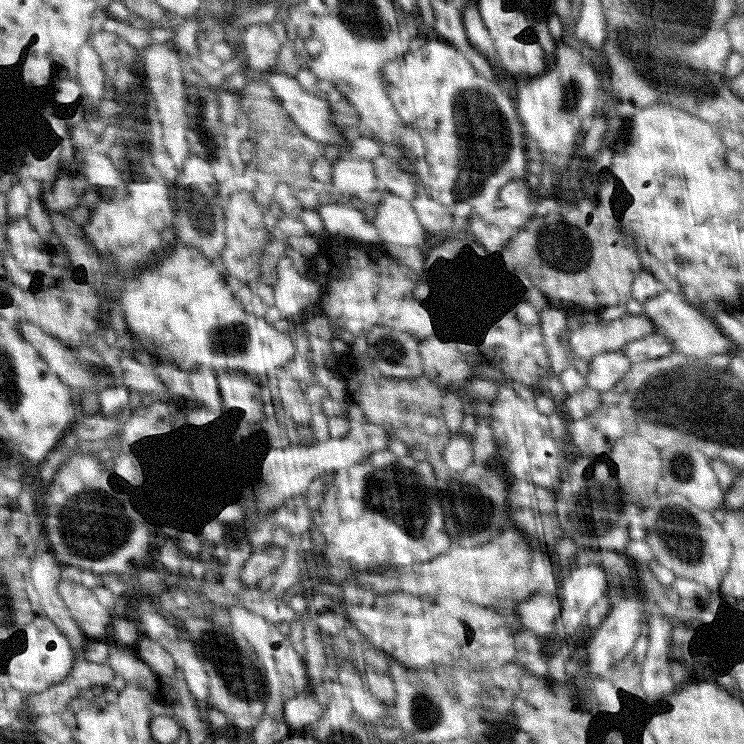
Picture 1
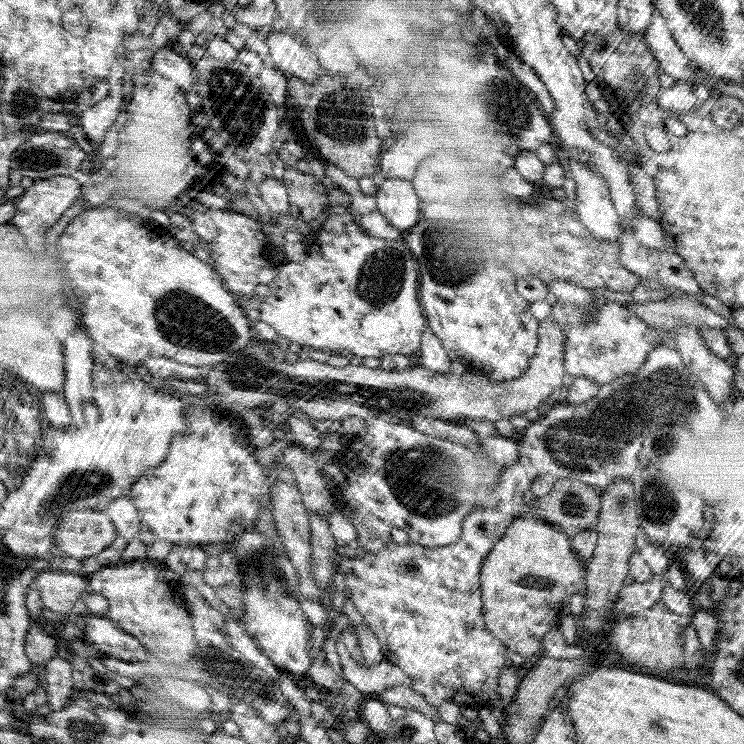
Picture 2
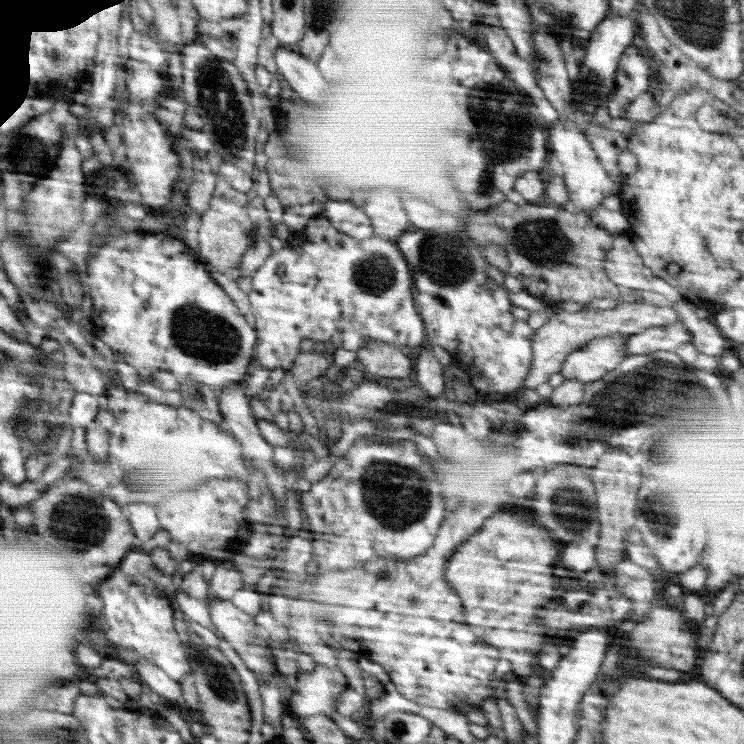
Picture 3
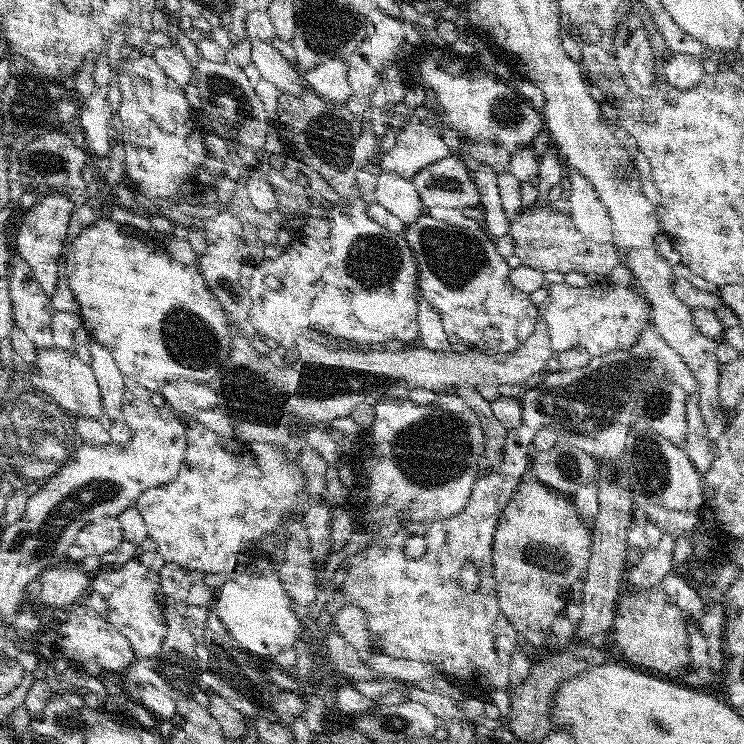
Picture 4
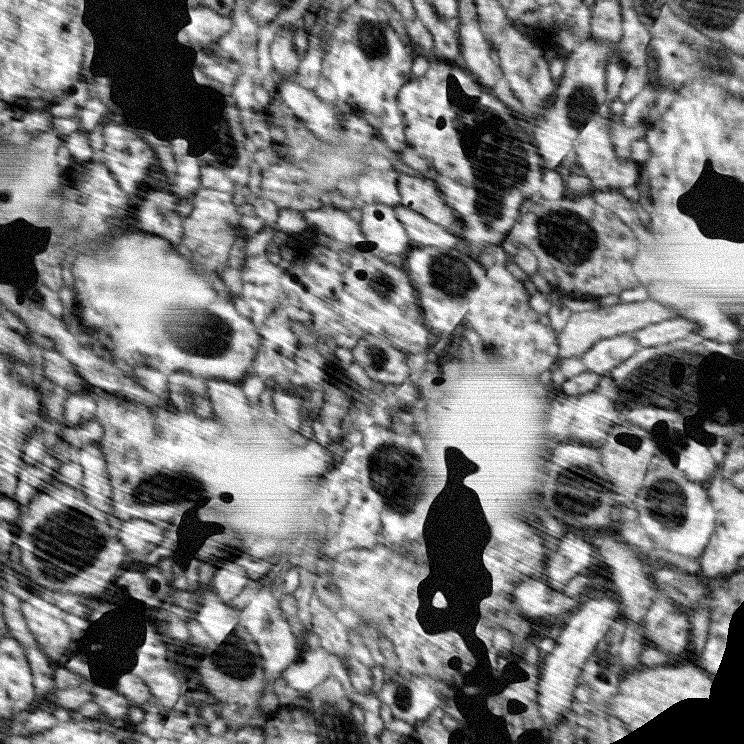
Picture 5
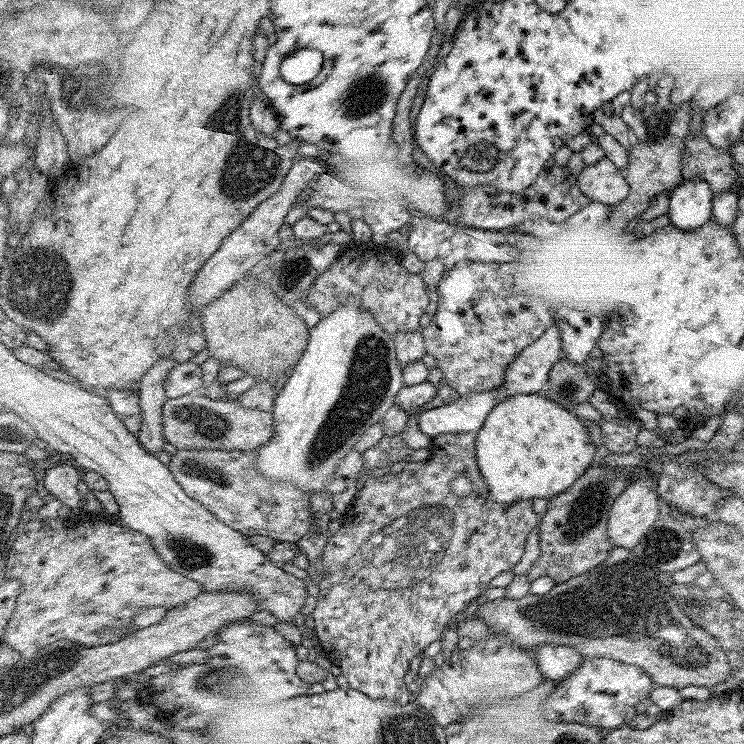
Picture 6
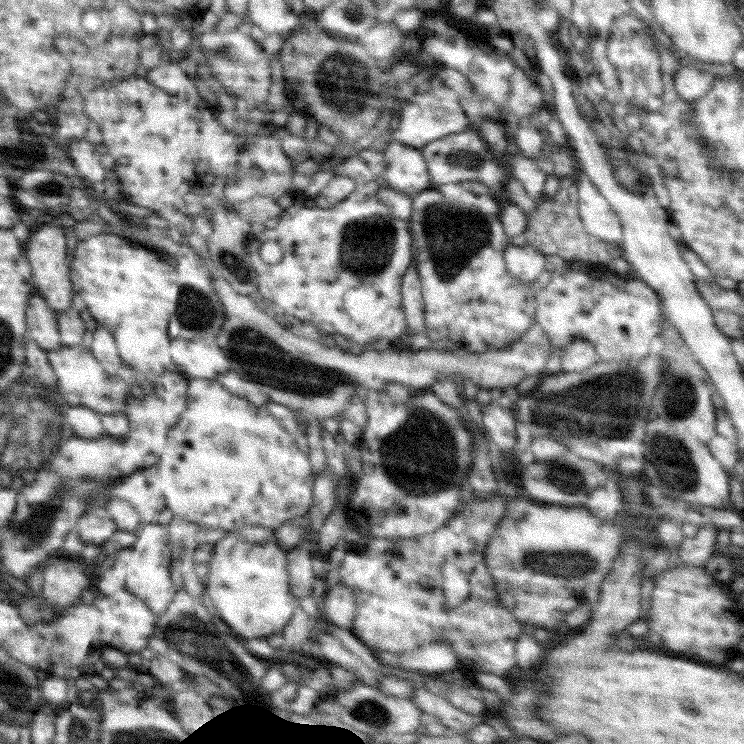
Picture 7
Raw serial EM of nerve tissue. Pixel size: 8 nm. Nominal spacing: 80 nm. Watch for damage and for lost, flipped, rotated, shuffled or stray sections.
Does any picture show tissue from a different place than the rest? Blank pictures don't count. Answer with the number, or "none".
6

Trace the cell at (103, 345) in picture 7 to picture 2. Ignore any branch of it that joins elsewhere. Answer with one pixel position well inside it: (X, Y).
(79, 361)

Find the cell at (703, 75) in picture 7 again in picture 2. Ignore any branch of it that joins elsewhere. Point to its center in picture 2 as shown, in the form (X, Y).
(680, 100)

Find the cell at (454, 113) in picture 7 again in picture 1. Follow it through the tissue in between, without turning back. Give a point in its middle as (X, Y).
(355, 175)

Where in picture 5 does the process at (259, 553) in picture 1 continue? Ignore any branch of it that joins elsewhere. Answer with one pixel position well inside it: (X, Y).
(230, 579)

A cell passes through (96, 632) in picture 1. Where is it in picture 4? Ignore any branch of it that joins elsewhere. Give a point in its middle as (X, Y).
(62, 585)

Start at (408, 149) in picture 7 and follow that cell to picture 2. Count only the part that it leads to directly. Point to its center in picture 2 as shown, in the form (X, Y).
(400, 203)

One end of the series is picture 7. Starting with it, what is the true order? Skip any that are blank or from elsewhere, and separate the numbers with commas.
7, 4, 2, 3, 5, 1

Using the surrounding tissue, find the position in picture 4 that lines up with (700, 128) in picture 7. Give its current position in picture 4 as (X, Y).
(700, 115)

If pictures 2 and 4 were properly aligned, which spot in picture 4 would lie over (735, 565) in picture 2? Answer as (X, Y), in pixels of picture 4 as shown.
(730, 550)

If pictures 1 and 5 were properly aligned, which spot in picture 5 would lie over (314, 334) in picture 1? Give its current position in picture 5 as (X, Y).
(291, 330)

